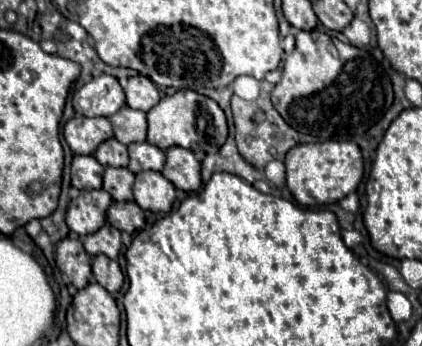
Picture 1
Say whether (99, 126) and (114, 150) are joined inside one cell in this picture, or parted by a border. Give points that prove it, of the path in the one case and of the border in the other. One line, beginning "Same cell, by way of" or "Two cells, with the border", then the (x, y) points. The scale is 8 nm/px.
Two cells, with the border (93, 155), (96, 152), (96, 149), (104, 141), (113, 138)

